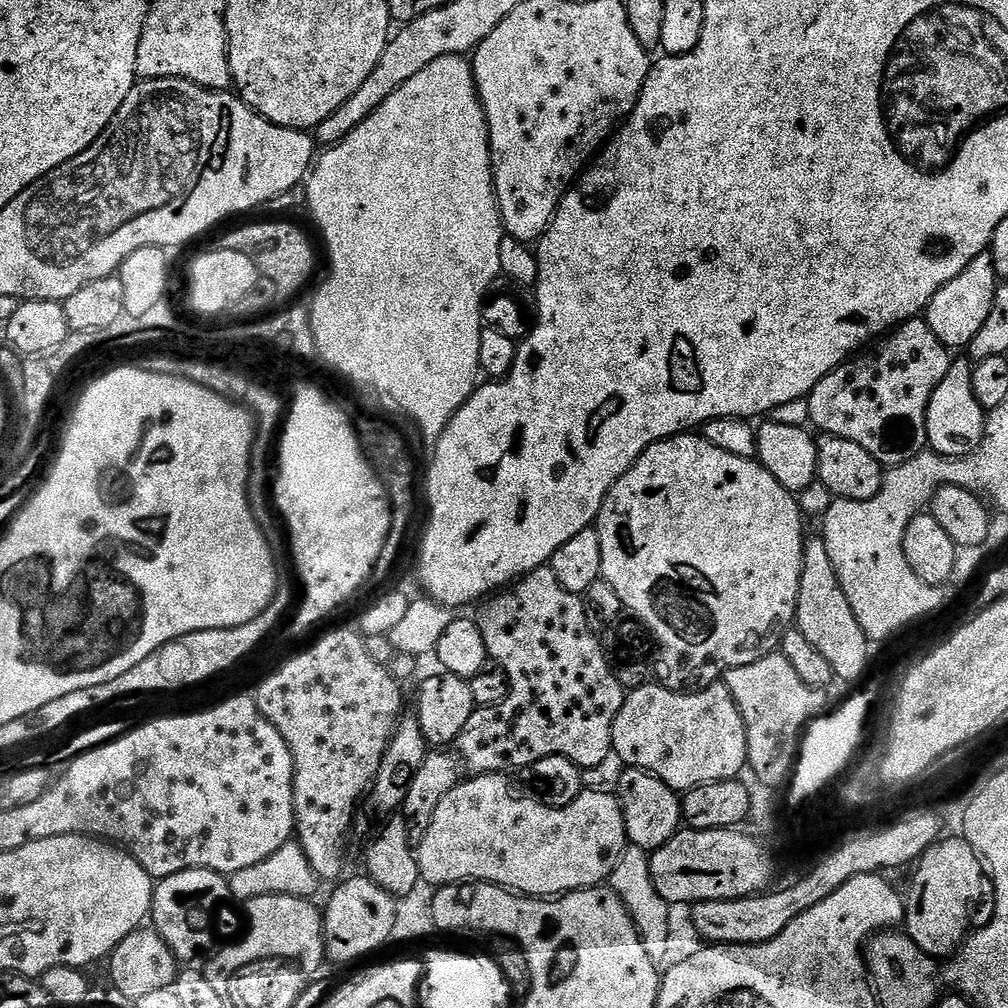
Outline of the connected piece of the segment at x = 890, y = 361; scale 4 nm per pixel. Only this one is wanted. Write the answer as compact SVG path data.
M924 318L907 320L907 322L901 324L899 328L887 333L887 335L885 335L875 347L868 351L857 355L855 358L845 360L844 363L838 365L830 374L826 374L822 378L822 382L818 382L818 386L814 386L814 390L808 395L808 397L806 397L808 405L810 406L810 424L817 433L825 436L846 438L850 442L858 442L858 446L862 446L862 450L866 450L870 453L881 466L905 464L906 462L910 462L910 458L914 458L917 454L928 448L926 410L930 406L930 394L934 394L934 390L938 390L938 382L942 382L942 378L946 378L948 368L953 362L953 357L950 355L949 349L945 348L942 342L938 342L934 330L930 330L928 321Z

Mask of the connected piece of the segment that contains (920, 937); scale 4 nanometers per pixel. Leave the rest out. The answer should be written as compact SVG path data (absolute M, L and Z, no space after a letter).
M964 837L938 840L923 853L916 867L918 870L905 901L904 930L924 953L942 960L944 956L951 957L967 939L972 912L982 898L984 884L986 888L986 870L980 856Z

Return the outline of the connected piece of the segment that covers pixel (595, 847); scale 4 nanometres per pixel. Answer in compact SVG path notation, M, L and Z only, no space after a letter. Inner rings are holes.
M493 774L491 776L473 775L471 778L461 779L459 784L438 802L438 810L434 810L434 822L430 822L430 830L426 830L426 838L418 845L418 859L420 862L420 878L425 885L443 886L446 884L462 884L465 882L483 882L486 884L499 884L500 887L508 889L509 892L515 892L521 896L530 896L533 898L555 898L562 896L566 892L579 892L582 888L595 888L603 885L611 877L612 869L616 866L616 861L620 859L626 845L628 844L628 835L624 825L624 815L620 809L619 799L612 796L608 790L586 790L570 806L565 808L551 808L546 806L543 800L533 798L533 800L515 800L508 793L509 777L504 774Z

